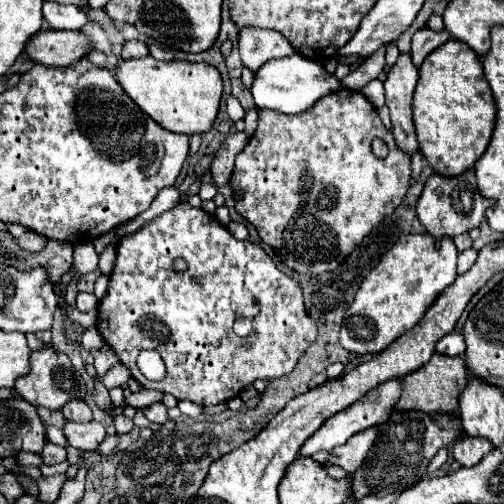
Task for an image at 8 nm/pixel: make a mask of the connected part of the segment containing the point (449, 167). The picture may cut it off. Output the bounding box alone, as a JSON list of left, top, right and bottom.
[412,39,496,177]

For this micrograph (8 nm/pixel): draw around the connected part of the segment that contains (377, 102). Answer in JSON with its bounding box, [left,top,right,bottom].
[362,79,385,107]

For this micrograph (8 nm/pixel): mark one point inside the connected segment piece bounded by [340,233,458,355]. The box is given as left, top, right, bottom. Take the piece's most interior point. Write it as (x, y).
(391, 300)

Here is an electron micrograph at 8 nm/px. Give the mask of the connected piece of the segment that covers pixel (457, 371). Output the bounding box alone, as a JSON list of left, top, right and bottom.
[394,353,468,413]

